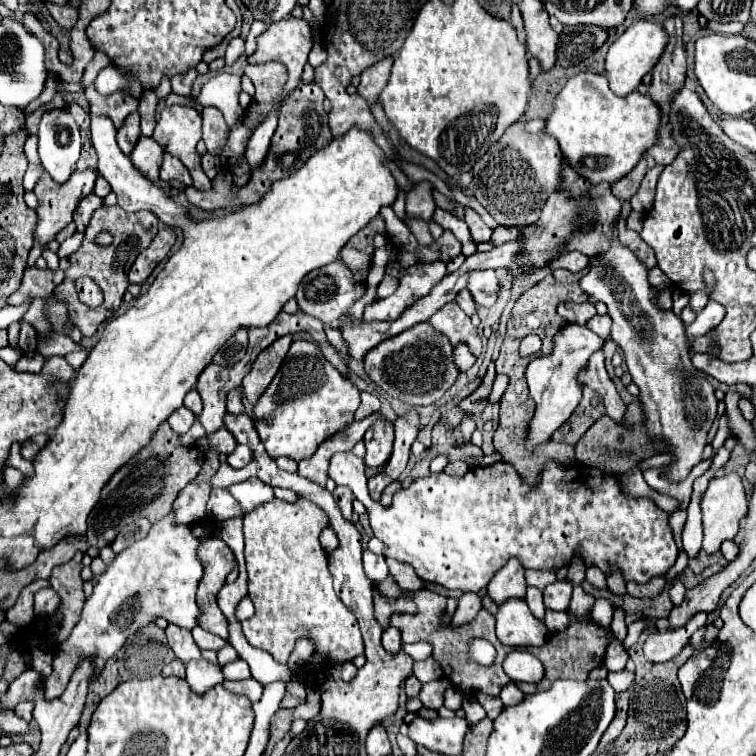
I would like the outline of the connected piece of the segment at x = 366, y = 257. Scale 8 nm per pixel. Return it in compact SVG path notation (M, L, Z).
M380 216L364 226L364 230L358 232L354 238L350 238L350 242L340 252L340 262L344 262L352 270L356 282L364 282L370 268L370 258L374 252L372 238L376 232L384 232L384 220Z

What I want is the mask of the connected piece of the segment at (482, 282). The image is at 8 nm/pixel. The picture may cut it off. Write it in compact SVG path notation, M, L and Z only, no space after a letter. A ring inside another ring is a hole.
M476 270L470 274L468 280L468 290L474 296L474 300L482 306L492 306L494 300L498 298L500 284L494 274L494 270Z

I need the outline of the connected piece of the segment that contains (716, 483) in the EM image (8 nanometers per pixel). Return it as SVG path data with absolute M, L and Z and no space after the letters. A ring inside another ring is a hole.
M726 474L722 478L712 478L708 482L708 490L700 498L700 510L702 510L702 526L704 526L702 550L706 554L714 554L720 550L720 544L724 540L732 540L738 534L740 518L744 518L748 512L748 500L746 500L746 492L740 476Z

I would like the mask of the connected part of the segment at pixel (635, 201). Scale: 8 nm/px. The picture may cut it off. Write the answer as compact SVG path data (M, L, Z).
M654 166L646 172L638 192L634 194L634 198L630 198L632 210L636 210L638 214L646 214L646 210L650 210L650 206L654 204L654 190L656 190L656 180L662 174L664 166Z

